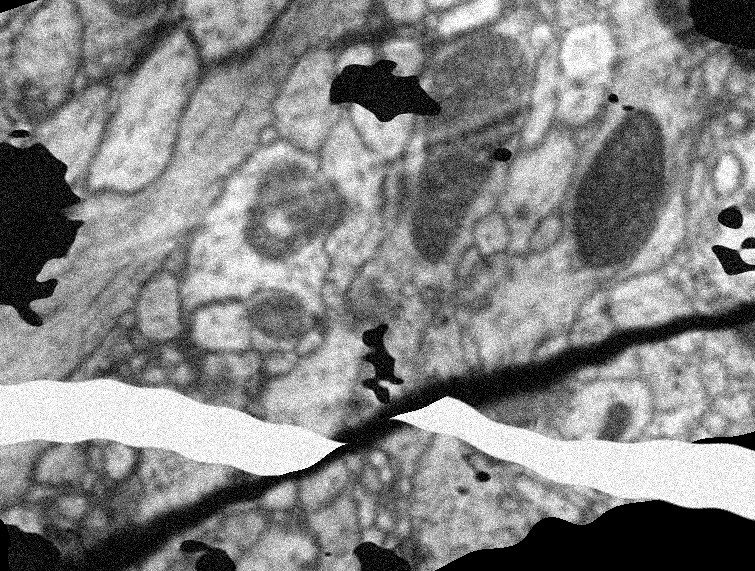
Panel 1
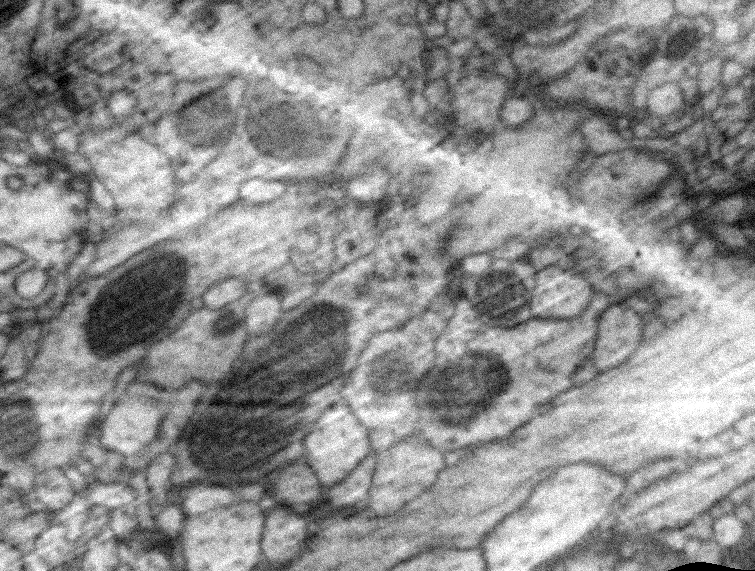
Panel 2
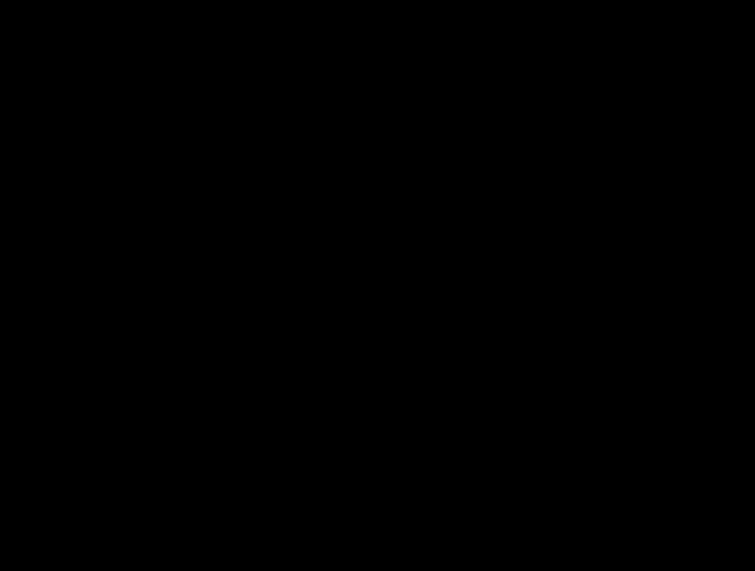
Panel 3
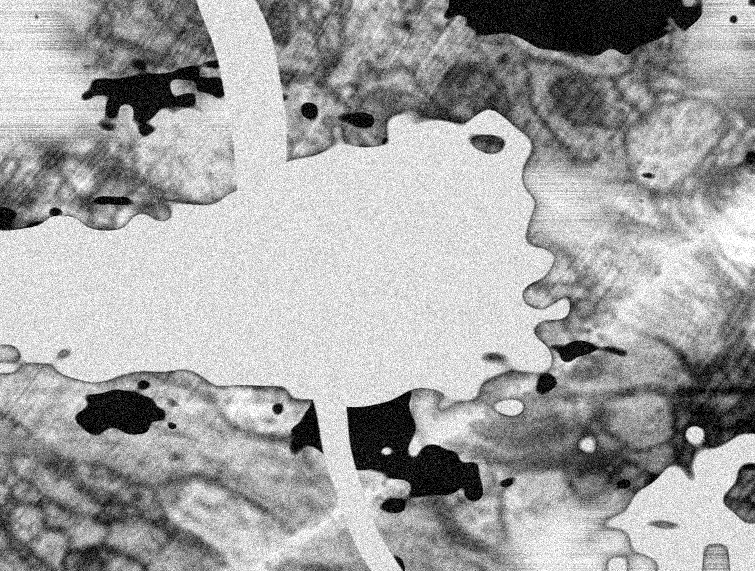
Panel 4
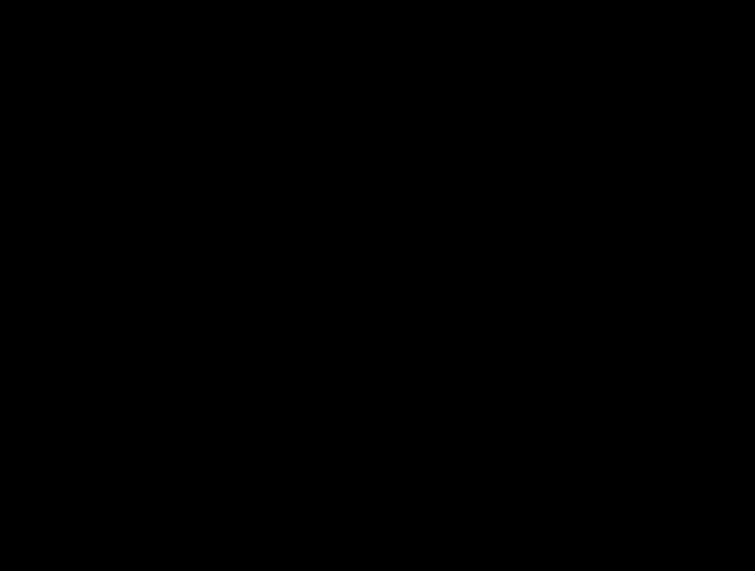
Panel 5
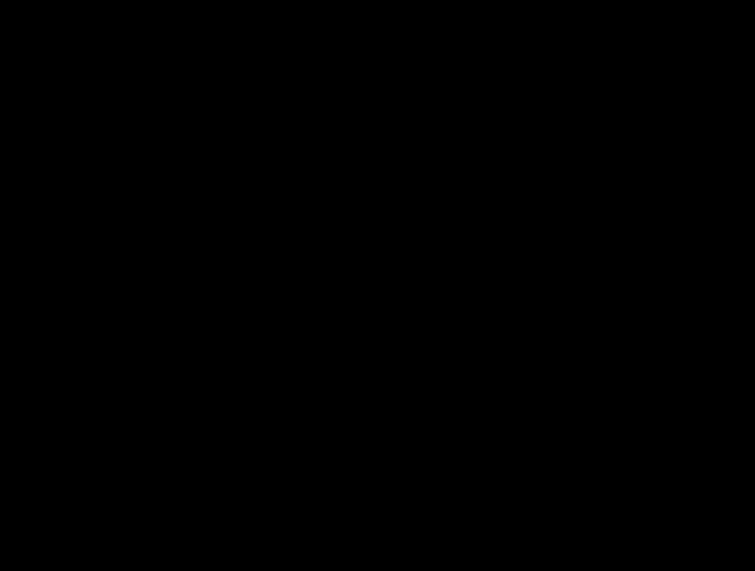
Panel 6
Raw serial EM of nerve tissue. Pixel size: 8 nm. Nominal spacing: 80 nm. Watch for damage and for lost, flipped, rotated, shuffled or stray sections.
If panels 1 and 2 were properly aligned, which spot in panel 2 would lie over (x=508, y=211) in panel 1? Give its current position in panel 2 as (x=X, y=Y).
(x=241, y=327)

